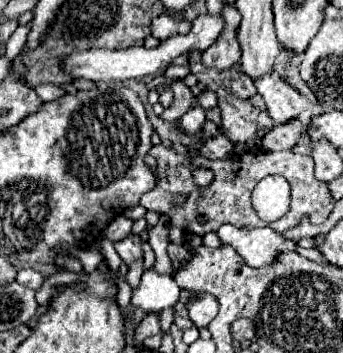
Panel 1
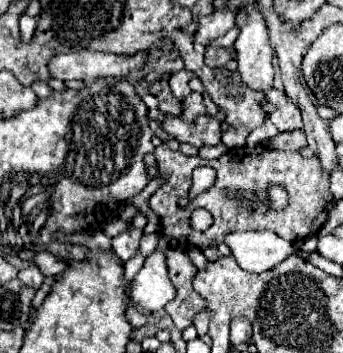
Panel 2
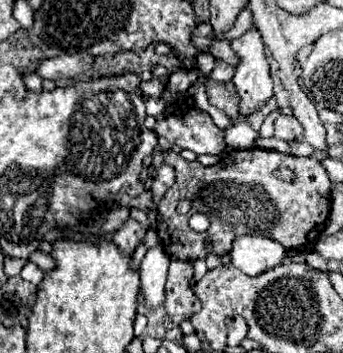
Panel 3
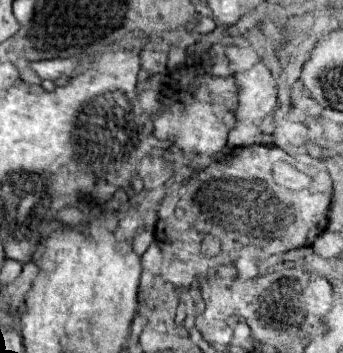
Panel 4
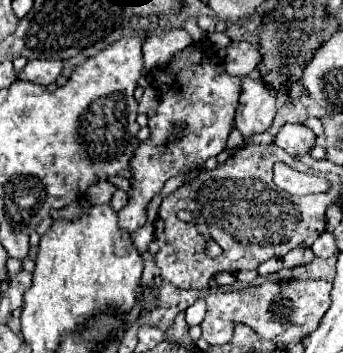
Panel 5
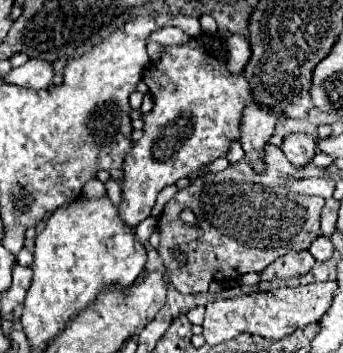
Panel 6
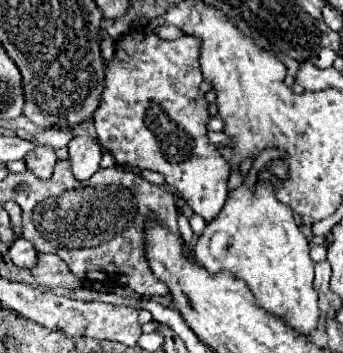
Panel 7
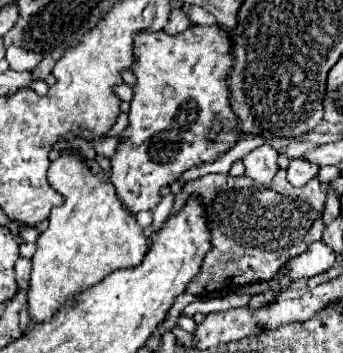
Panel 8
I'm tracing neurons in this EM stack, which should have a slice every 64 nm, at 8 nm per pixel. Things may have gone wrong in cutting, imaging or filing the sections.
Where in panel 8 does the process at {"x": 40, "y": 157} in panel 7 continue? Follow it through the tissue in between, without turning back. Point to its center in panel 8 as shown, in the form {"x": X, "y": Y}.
{"x": 301, "y": 171}

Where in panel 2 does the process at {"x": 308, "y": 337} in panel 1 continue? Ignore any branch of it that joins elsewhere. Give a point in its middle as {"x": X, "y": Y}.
{"x": 297, "y": 312}

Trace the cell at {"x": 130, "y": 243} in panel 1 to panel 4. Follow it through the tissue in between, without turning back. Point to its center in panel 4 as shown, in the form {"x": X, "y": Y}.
{"x": 131, "y": 225}

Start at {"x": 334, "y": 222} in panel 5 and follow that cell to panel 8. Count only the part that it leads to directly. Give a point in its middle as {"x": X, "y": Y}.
{"x": 332, "y": 209}

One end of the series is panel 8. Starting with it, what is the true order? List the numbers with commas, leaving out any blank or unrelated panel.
8, 7, 6, 5, 4, 3, 2, 1

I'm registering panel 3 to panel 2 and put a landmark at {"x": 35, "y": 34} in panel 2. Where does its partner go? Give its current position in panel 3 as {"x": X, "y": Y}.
{"x": 35, "y": 33}

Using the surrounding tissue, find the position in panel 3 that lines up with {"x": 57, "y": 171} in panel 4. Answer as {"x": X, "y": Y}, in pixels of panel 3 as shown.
{"x": 55, "y": 170}

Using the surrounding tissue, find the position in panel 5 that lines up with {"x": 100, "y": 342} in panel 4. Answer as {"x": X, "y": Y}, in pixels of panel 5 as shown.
{"x": 100, "y": 342}

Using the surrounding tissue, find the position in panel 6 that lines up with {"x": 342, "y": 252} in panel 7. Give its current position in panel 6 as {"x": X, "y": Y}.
{"x": 0, "y": 252}

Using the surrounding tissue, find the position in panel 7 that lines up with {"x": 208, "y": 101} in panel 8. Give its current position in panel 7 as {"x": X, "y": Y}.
{"x": 134, "y": 101}

